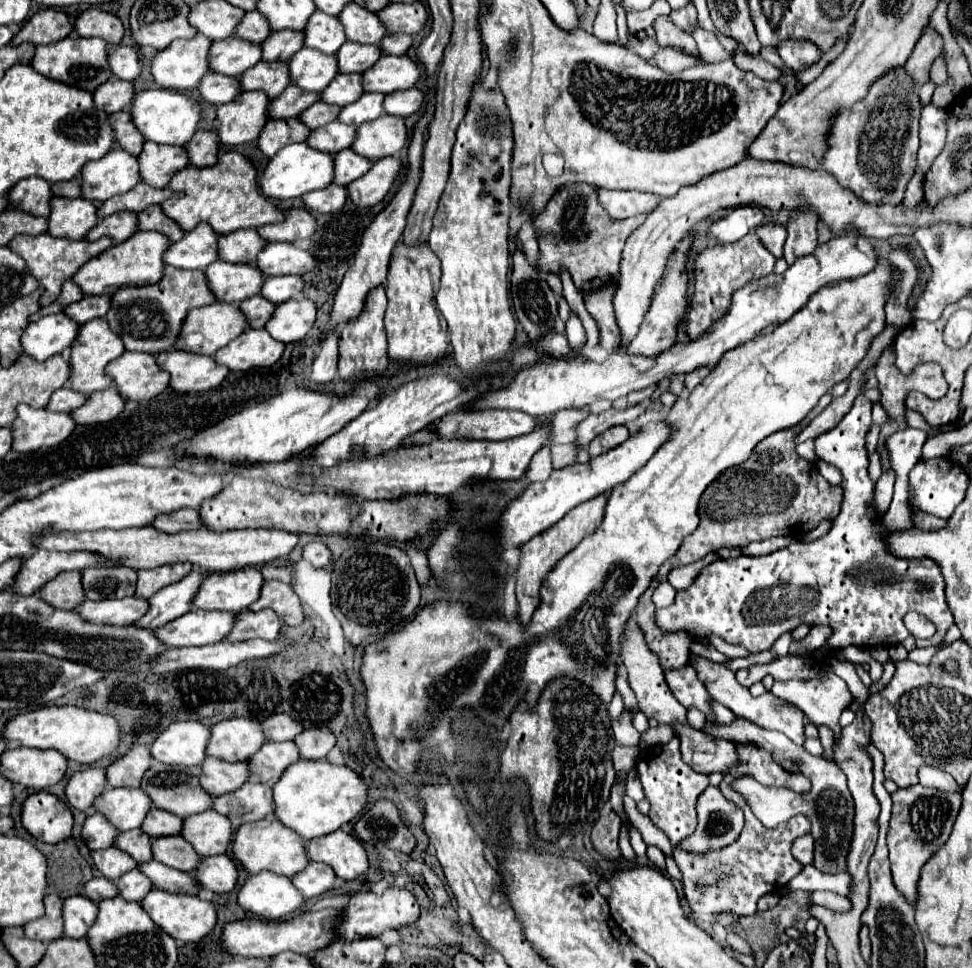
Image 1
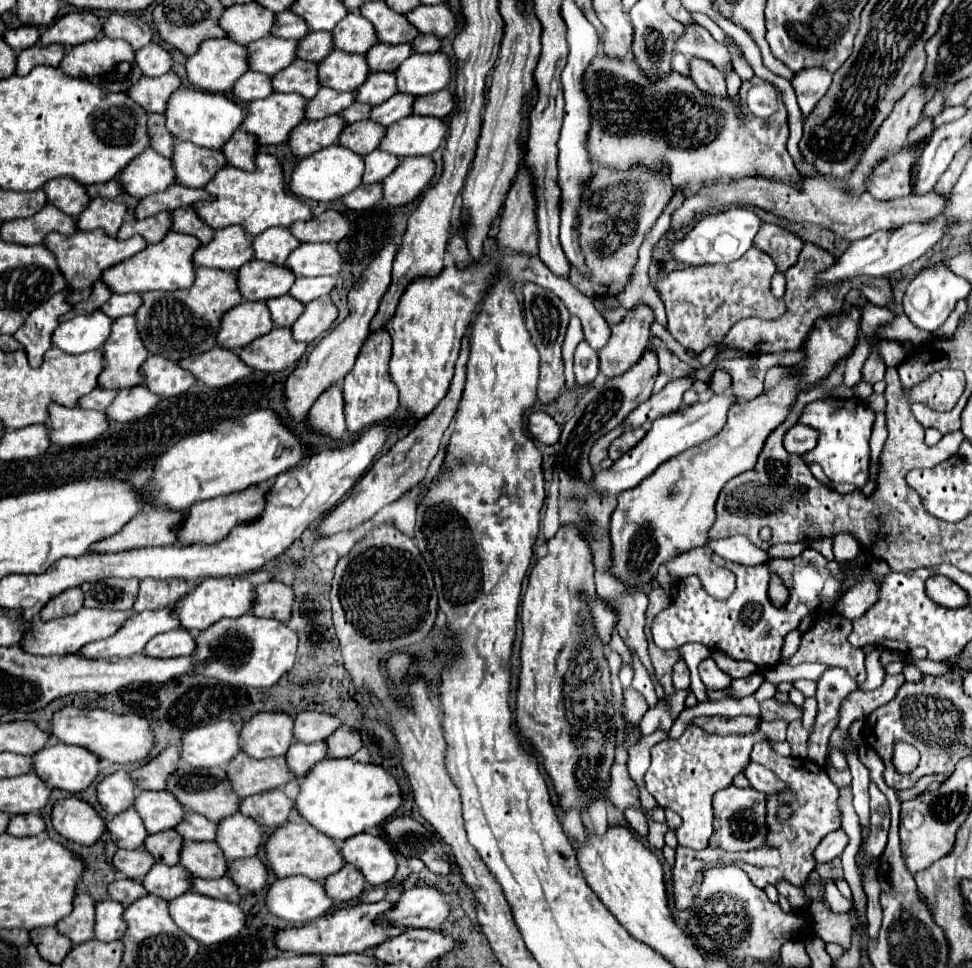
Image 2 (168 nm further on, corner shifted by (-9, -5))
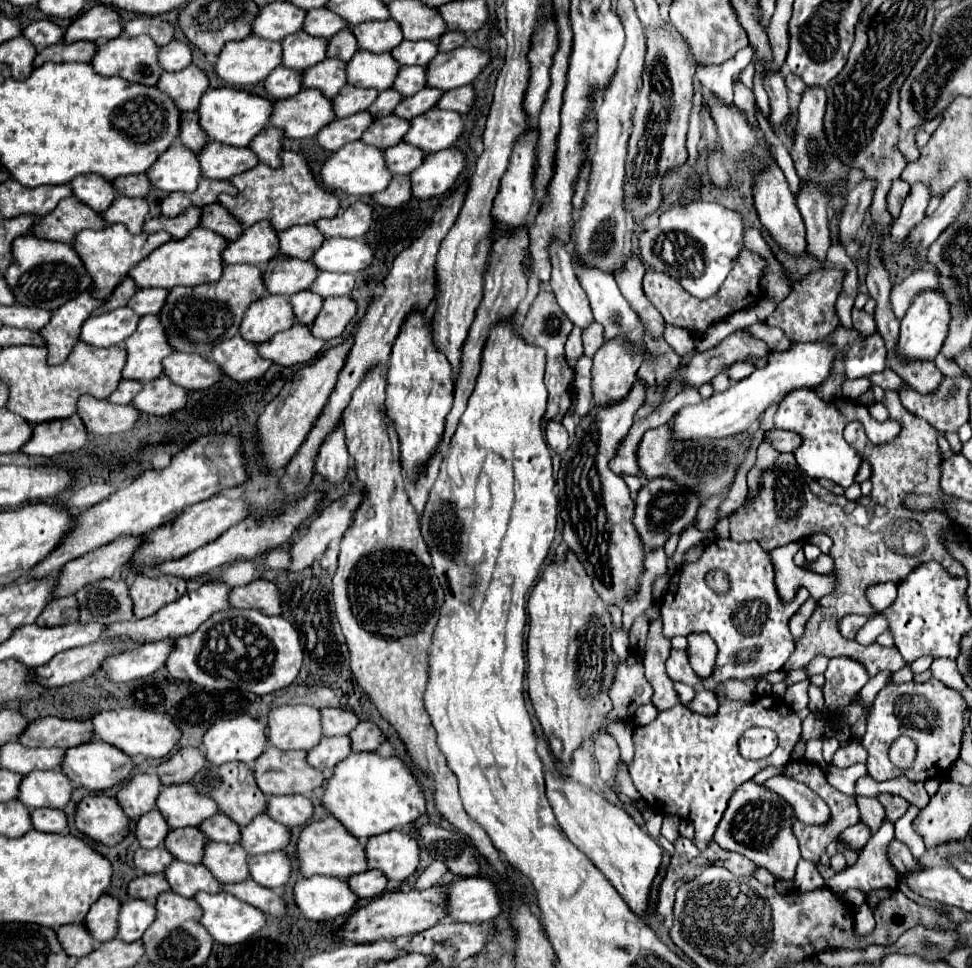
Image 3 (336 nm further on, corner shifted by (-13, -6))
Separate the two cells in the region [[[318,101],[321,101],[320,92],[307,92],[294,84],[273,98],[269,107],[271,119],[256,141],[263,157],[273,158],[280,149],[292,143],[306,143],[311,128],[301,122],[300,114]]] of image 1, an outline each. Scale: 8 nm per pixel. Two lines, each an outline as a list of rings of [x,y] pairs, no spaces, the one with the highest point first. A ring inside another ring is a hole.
[[[291,84],[285,88],[280,96],[273,98],[269,113],[271,119],[296,118],[318,101],[321,101],[320,92],[307,92],[307,90],[302,90],[302,88]]]
[[[300,117],[290,119],[270,119],[256,141],[257,148],[265,158],[273,158],[276,153],[292,143],[305,142],[310,137],[311,128],[302,123]]]

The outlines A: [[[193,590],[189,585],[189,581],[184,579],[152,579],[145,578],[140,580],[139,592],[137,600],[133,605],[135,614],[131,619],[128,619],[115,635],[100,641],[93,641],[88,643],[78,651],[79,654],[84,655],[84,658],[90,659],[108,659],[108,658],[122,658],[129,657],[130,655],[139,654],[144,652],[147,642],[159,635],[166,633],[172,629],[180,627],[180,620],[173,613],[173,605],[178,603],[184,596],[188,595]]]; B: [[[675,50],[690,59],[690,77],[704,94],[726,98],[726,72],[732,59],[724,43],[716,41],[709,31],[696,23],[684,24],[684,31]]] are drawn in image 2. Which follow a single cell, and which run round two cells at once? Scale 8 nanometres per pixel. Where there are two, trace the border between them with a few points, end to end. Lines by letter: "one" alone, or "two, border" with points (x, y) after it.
A: two, border (172, 606), (168, 605), (157, 609), (145, 609), (135, 612)
B: two, border (689, 58), (692, 56), (704, 58), (725, 74)

